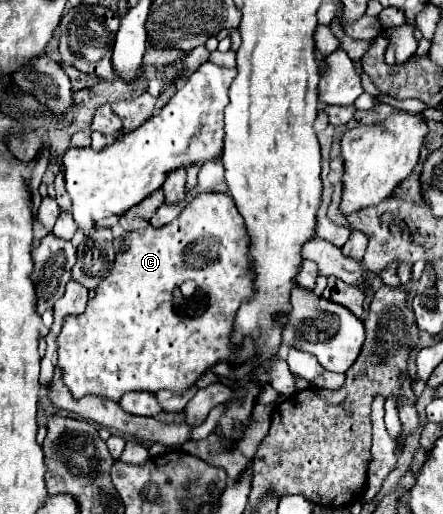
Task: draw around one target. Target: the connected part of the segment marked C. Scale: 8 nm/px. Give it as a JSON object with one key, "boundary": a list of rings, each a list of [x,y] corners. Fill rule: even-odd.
{"boundary":[[[200,193],[168,225],[160,229],[148,225],[140,231],[124,233],[124,239],[130,249],[118,253],[112,273],[98,285],[96,297],[88,301],[86,311],[76,317],[66,317],[58,335],[62,379],[76,399],[84,395],[102,395],[120,401],[128,391],[156,393],[160,389],[184,393],[218,361],[230,361],[236,355],[240,355],[242,361],[252,357],[254,347],[250,341],[244,343],[240,353],[232,353],[228,341],[242,299],[248,299],[254,293],[254,275],[248,269],[248,235],[228,193]],[[188,279],[192,279],[198,289],[182,303],[174,303],[174,291]]]}

